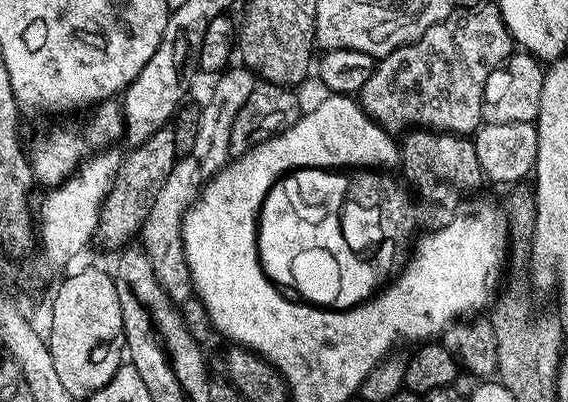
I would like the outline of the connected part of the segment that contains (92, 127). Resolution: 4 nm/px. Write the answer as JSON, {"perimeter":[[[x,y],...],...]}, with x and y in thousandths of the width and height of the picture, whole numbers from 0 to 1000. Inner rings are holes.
{"perimeter":[[[208,246],[176,249],[165,261],[160,301],[153,308],[153,348],[137,338],[125,318],[111,308],[97,308],[85,328],[69,328],[46,361],[48,400],[55,405],[55,420],[62,435],[63,460],[77,458],[77,470],[100,468],[130,435],[139,413],[146,381],[155,376],[153,353],[164,363],[162,371],[181,373],[190,363],[202,363],[208,348],[215,351],[220,338],[220,311],[217,303],[217,274]],[[148,376],[148,378],[146,378]],[[143,378],[146,378],[143,383]]]}

